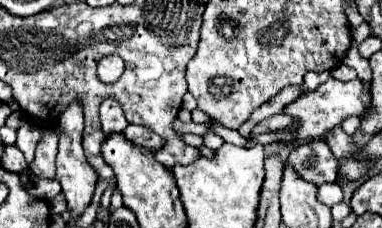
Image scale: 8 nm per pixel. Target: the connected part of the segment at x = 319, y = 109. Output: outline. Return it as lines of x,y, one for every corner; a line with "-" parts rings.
331,77
327,83
319,85
315,91
305,91
303,97
299,97
295,103
285,107
285,113
301,119
299,127
287,129
287,131
295,131
299,141
317,139
317,137
327,135
333,127
341,125
341,121
345,121
347,117
361,115
361,109
365,107
365,103
361,99
363,91
365,91
365,83
361,79
353,79
353,81
347,81
347,83
341,83
341,81

